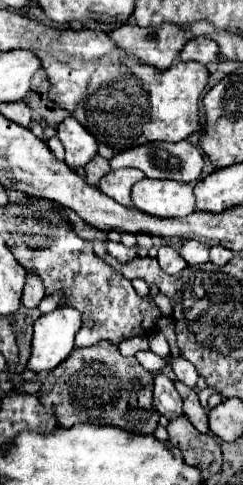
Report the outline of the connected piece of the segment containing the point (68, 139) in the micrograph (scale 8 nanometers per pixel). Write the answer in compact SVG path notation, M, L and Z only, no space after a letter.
M73 116L57 126L57 136L65 146L65 164L69 168L85 166L97 154L97 140Z

